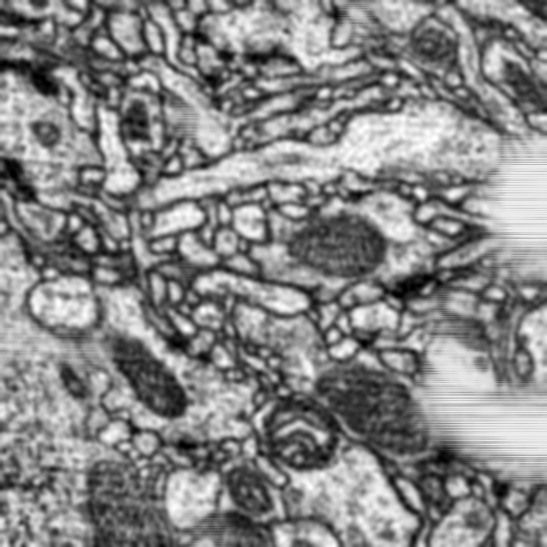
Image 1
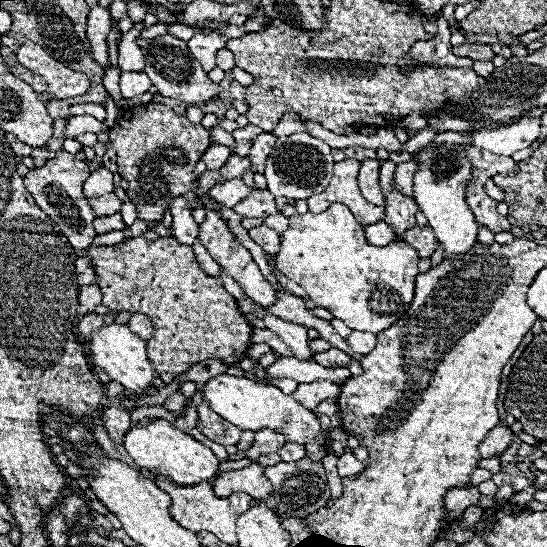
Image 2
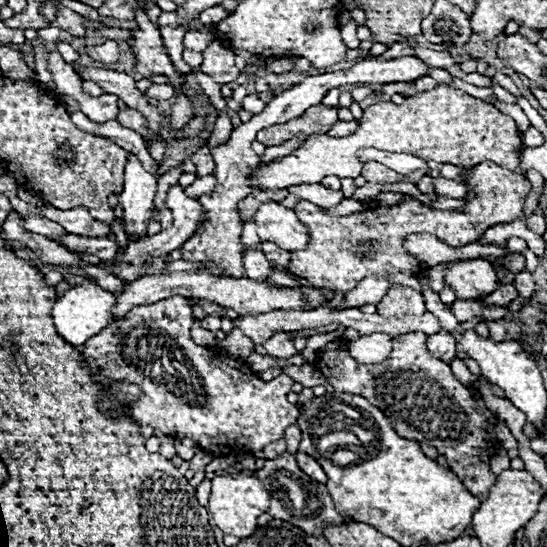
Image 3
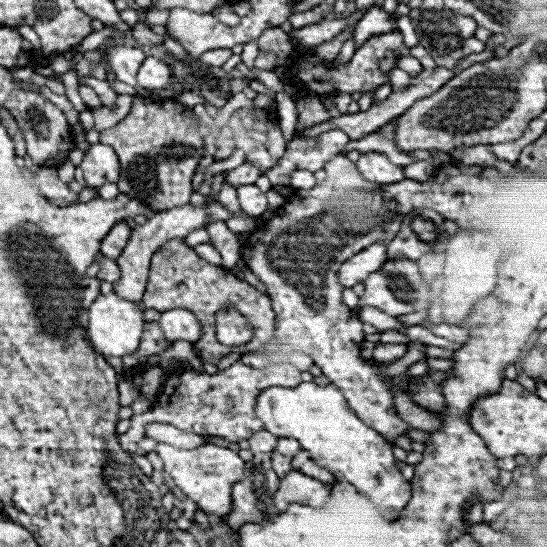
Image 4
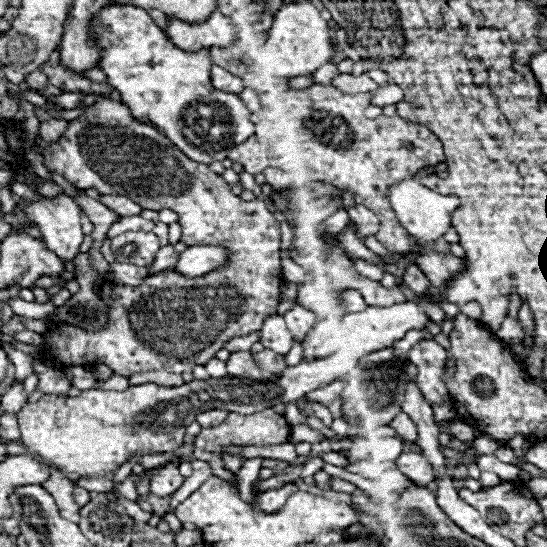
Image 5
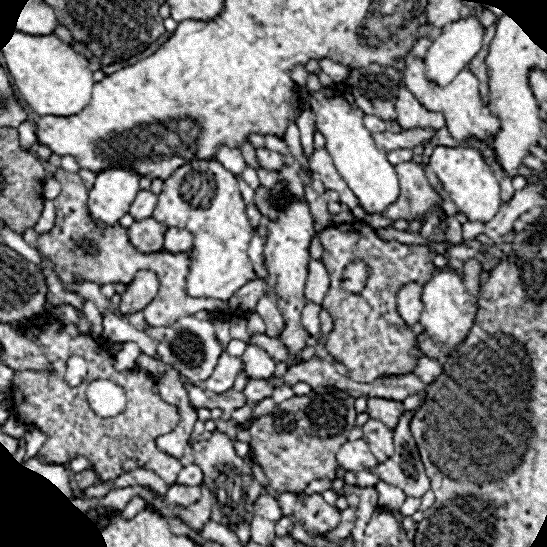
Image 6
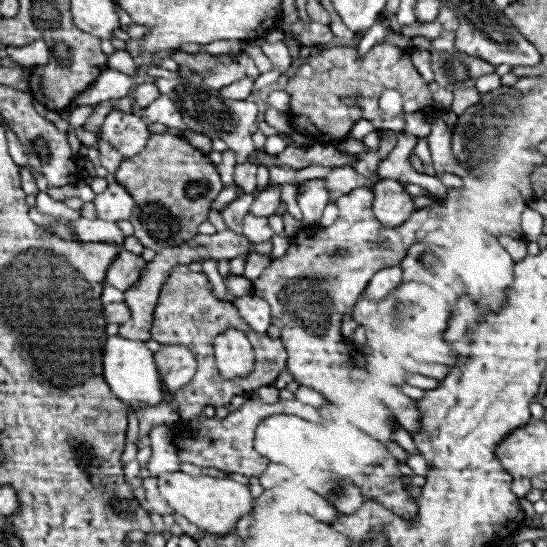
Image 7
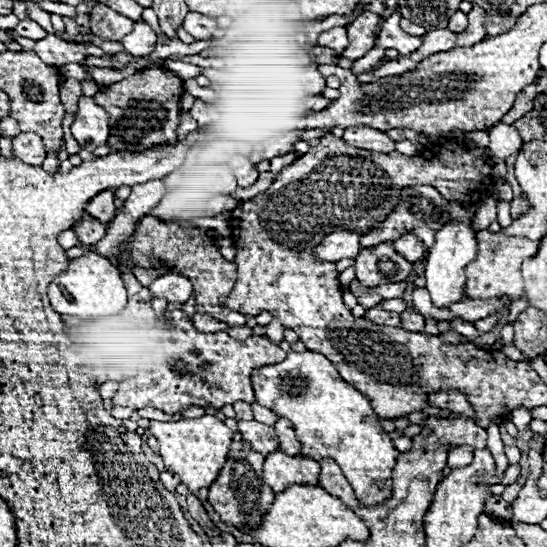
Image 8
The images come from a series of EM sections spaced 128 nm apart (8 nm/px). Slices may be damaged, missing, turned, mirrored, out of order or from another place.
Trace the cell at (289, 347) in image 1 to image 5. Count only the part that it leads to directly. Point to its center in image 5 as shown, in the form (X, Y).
(170, 322)

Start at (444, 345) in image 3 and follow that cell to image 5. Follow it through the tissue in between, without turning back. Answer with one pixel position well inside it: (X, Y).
(125, 207)

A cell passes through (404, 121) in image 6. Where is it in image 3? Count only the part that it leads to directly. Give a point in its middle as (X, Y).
(357, 543)

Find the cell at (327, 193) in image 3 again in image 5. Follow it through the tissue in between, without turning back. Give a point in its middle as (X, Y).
(239, 364)

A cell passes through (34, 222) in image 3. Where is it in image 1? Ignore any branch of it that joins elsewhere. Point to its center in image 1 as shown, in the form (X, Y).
(48, 225)

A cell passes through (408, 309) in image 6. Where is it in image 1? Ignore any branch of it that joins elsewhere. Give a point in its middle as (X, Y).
(208, 315)

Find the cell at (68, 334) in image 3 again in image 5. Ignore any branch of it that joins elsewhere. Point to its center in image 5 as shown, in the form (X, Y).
(426, 215)

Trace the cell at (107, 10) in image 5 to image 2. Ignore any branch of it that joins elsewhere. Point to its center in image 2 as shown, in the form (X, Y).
(251, 406)

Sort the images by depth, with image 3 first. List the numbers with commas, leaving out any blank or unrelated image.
3, 1, 5, 8, 4, 7, 6, 2

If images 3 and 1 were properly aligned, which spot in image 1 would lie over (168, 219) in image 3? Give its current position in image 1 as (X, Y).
(144, 212)

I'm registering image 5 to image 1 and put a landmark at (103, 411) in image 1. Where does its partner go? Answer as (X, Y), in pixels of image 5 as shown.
(393, 111)

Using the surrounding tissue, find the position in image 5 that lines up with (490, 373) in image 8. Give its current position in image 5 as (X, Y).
(19, 154)

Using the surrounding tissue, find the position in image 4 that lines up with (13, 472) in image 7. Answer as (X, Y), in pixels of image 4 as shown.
(6, 439)

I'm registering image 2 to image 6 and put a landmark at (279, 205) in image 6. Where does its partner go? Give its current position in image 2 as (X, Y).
(309, 332)

